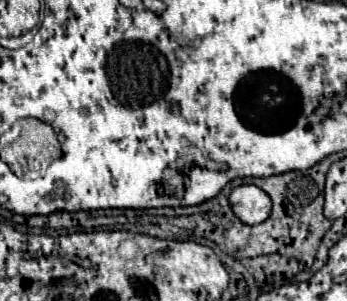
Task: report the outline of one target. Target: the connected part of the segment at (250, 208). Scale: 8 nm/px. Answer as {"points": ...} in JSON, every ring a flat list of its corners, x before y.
{"points":[[240,185,230,193,230,207,234,215,246,225,258,225,268,219,272,203,270,197,256,185]]}

